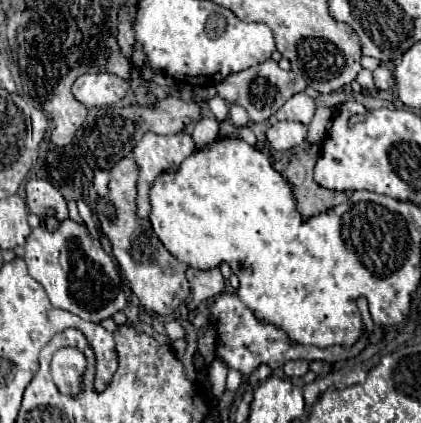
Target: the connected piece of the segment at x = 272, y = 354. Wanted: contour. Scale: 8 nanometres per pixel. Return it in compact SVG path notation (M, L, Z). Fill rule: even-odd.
M223 293L215 299L213 309L211 309L213 321L217 325L217 333L219 333L219 341L217 341L217 355L221 359L225 359L225 363L237 371L243 373L243 377L249 377L261 363L271 365L273 369L281 369L285 365L285 361L289 359L305 359L305 361L341 361L341 359L349 359L359 355L365 349L365 337L361 341L357 341L351 349L343 349L339 345L335 347L327 347L327 349L319 349L313 345L291 345L289 337L283 329L275 327L273 323L265 323L259 321L243 303L235 293Z

